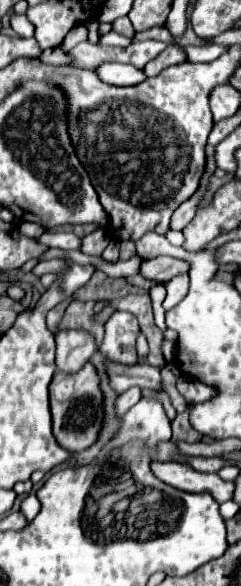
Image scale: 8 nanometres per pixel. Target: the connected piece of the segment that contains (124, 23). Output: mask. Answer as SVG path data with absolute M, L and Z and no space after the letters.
M127 16L117 18L112 23L112 29L117 33L122 34L133 41L135 39L135 30L131 24L131 21Z

